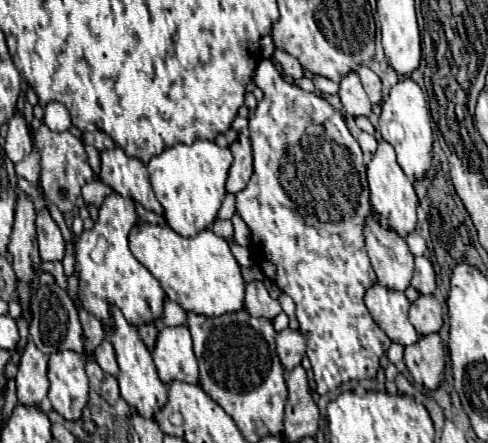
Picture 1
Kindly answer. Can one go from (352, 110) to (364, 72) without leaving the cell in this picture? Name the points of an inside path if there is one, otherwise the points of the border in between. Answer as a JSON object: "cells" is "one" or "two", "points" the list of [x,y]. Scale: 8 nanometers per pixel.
{"cells":"two","points":[[356,72],[372,105]]}

